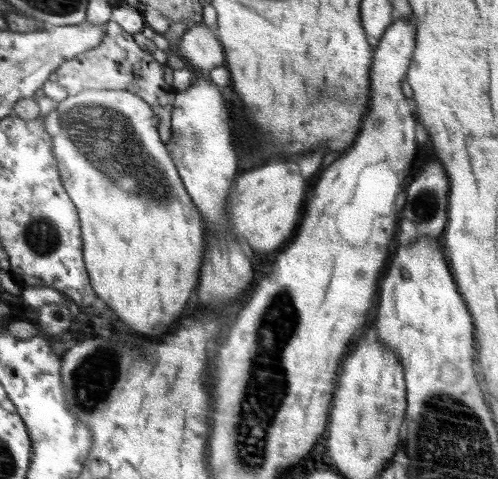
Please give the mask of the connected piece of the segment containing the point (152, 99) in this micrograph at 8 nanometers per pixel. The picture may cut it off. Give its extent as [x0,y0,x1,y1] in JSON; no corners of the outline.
[54,20,177,143]

